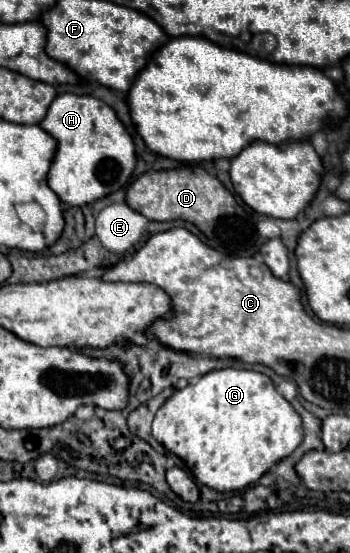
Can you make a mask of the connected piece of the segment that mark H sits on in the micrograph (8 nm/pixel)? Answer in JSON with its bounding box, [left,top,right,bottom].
[40,94,136,206]

